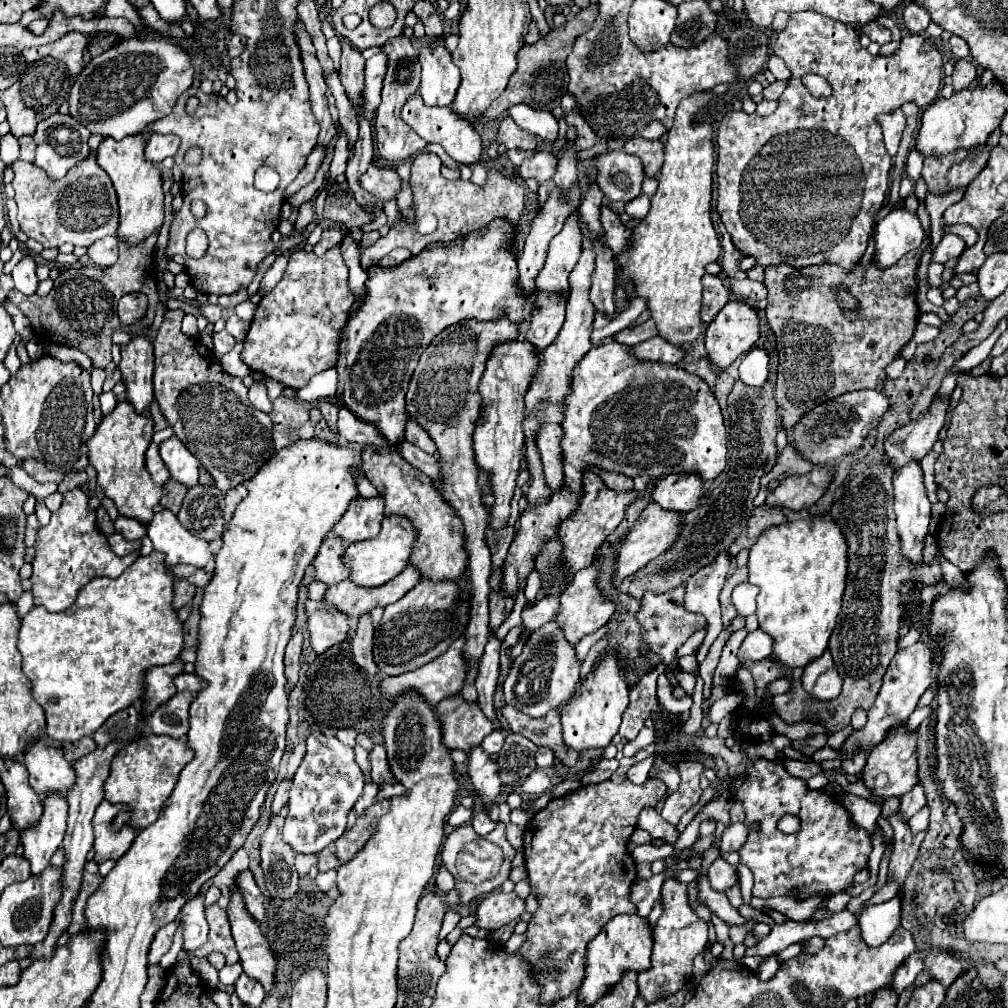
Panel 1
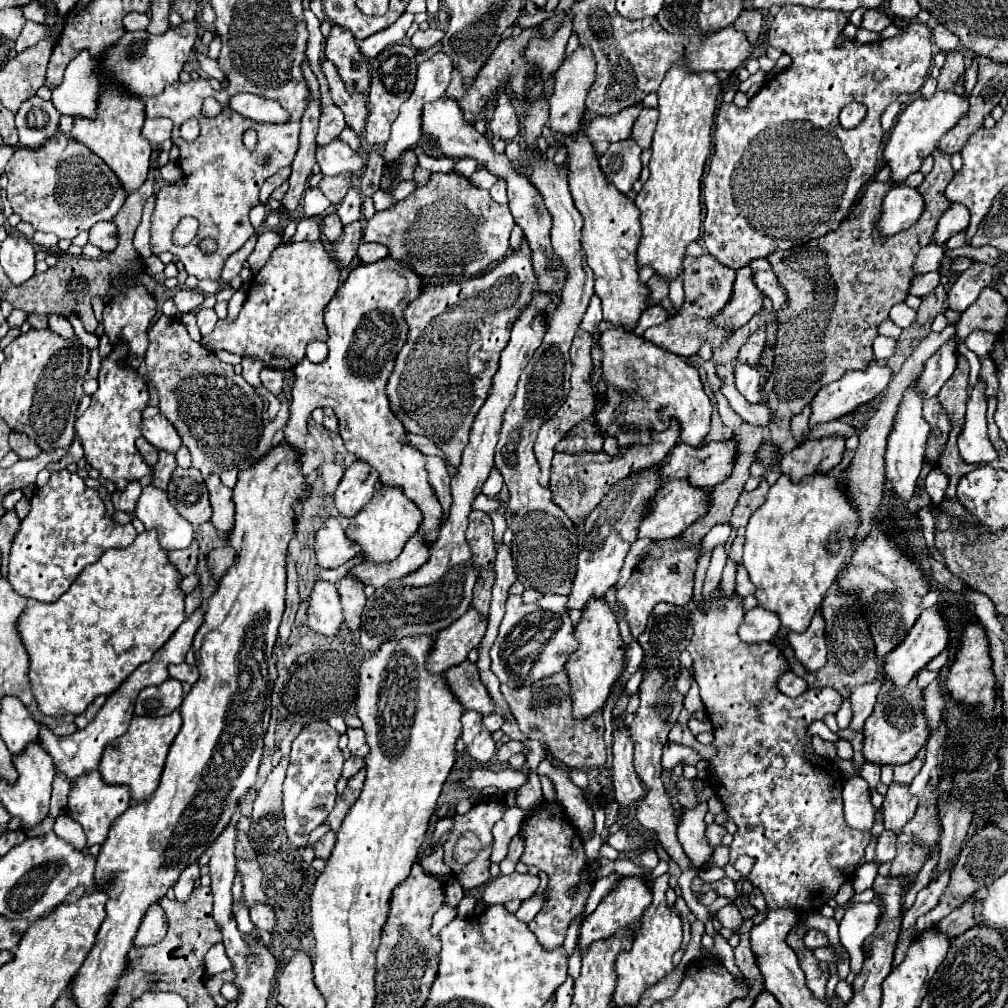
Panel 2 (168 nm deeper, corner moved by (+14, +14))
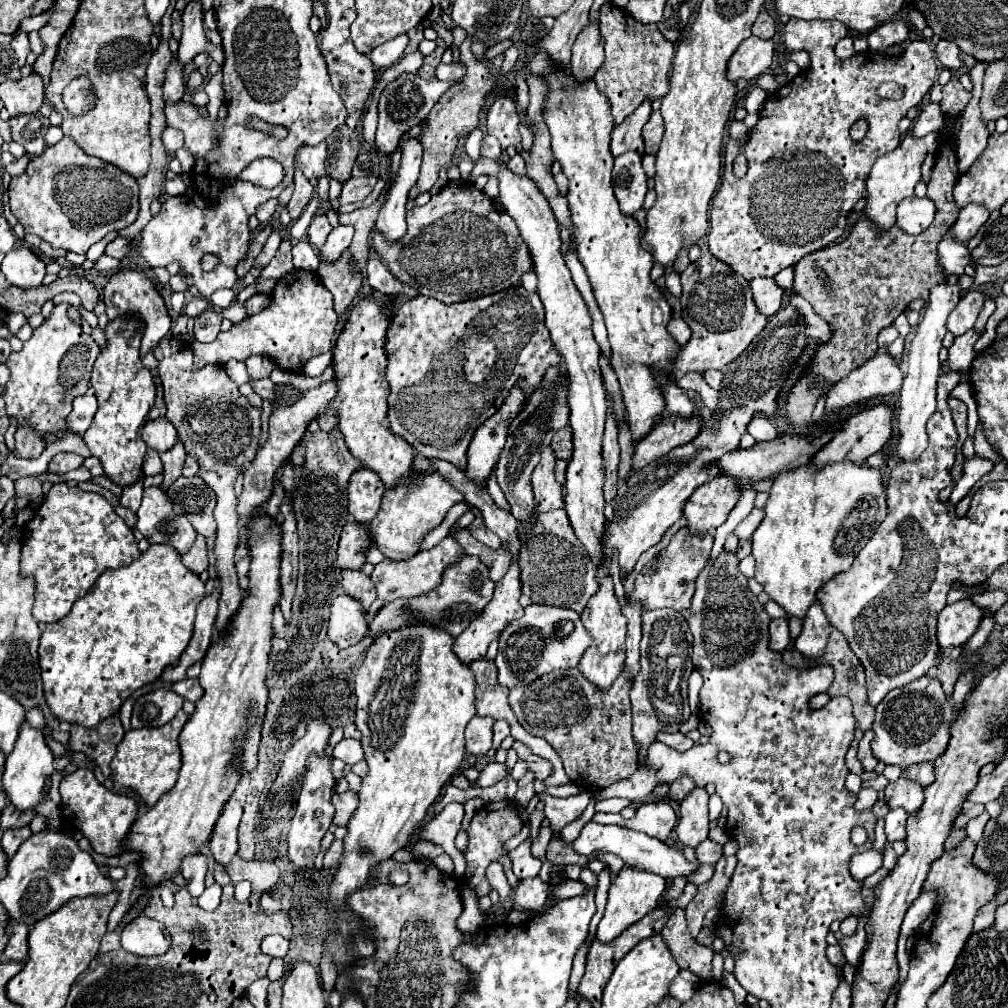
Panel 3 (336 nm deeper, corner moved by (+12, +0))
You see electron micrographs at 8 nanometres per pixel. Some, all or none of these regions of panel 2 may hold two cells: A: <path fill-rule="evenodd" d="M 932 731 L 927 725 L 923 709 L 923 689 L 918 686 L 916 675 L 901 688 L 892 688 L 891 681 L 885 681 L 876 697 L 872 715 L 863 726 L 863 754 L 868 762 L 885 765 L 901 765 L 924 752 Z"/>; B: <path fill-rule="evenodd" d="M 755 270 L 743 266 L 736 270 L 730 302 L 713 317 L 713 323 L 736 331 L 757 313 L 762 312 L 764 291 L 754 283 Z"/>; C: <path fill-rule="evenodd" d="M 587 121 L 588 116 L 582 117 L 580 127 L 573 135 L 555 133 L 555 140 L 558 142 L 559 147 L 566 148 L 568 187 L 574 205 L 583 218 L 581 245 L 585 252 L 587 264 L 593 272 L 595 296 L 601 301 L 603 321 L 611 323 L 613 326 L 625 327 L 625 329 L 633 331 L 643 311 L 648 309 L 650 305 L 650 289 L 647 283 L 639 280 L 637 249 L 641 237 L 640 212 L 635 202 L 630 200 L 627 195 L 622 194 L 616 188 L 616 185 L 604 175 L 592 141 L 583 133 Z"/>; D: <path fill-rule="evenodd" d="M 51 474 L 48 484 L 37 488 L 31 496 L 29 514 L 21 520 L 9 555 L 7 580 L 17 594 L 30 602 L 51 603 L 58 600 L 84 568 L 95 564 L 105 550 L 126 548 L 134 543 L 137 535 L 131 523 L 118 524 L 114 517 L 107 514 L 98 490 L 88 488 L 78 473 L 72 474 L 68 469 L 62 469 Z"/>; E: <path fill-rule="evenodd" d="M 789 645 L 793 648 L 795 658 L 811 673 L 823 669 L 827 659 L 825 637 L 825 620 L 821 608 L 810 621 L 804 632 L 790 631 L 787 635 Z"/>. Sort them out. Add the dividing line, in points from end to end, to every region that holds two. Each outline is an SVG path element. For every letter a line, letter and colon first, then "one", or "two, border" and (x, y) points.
A: one
B: one
C: one
D: one
E: one

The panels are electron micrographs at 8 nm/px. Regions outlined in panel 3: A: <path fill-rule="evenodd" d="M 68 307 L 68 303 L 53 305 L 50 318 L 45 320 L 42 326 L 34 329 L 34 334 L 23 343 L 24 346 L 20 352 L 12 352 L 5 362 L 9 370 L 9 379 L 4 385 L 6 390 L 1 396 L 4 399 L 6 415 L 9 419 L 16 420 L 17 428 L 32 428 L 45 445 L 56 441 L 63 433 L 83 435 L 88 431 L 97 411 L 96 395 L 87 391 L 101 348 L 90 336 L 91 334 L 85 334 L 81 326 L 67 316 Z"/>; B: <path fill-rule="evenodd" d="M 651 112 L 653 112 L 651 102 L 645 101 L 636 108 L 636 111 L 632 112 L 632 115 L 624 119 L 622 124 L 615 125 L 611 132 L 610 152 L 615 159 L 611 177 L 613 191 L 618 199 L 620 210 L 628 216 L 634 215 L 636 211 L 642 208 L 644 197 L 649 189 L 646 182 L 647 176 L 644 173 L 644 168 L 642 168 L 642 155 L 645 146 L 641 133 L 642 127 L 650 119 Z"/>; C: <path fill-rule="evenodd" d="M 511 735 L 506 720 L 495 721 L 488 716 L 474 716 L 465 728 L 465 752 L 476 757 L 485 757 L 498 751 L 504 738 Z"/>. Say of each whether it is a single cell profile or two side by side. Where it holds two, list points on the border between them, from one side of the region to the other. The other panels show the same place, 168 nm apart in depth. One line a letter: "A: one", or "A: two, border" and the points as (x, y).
A: two, border (86, 393), (78, 395), (72, 401), (71, 412), (67, 418), (67, 426), (71, 432)
B: two, border (641, 155), (637, 151), (628, 150), (615, 159)
C: two, border (495, 721), (492, 724), (491, 747), (493, 751)

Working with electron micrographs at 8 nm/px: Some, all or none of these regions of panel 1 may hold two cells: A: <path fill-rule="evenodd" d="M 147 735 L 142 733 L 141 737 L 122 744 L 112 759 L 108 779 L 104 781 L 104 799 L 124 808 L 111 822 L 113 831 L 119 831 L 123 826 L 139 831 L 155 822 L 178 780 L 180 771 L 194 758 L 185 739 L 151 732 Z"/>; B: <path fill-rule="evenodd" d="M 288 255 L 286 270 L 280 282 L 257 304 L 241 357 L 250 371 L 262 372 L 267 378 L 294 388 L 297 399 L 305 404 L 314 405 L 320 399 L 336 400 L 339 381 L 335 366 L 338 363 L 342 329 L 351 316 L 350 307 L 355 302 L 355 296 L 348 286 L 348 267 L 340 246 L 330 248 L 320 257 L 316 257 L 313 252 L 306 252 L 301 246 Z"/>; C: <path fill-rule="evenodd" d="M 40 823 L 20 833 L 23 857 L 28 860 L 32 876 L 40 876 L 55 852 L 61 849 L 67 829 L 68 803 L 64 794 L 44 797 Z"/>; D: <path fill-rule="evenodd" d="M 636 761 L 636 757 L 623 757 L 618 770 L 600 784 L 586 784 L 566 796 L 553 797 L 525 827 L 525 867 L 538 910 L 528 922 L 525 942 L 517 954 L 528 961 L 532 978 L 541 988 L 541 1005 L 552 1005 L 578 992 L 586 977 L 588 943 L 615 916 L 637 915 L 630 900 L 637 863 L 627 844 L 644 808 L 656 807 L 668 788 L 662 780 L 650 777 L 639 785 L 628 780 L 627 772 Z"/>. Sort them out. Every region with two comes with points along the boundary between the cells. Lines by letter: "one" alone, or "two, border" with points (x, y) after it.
A: one
B: two, border (334, 367), (332, 366), (316, 373), (307, 383), (296, 390)
C: one
D: one

